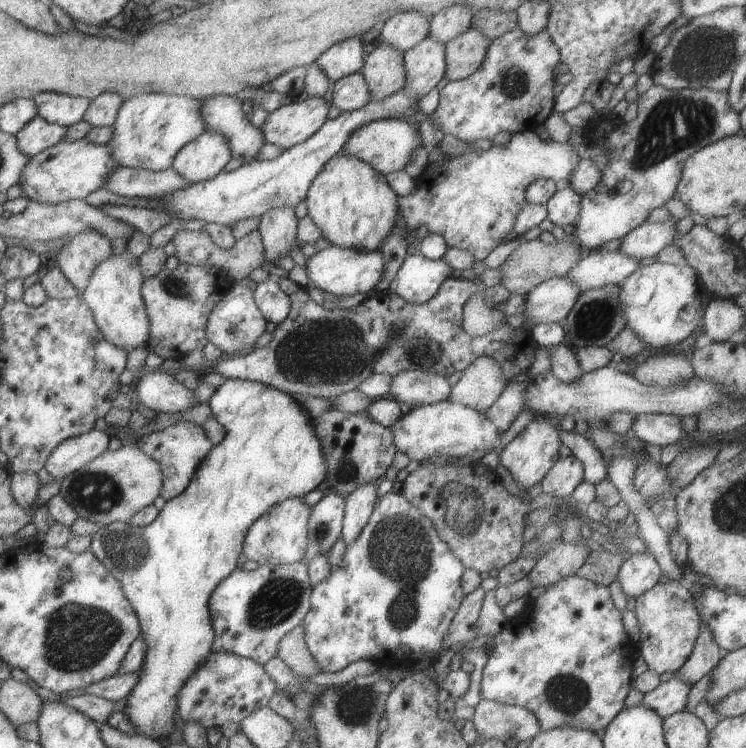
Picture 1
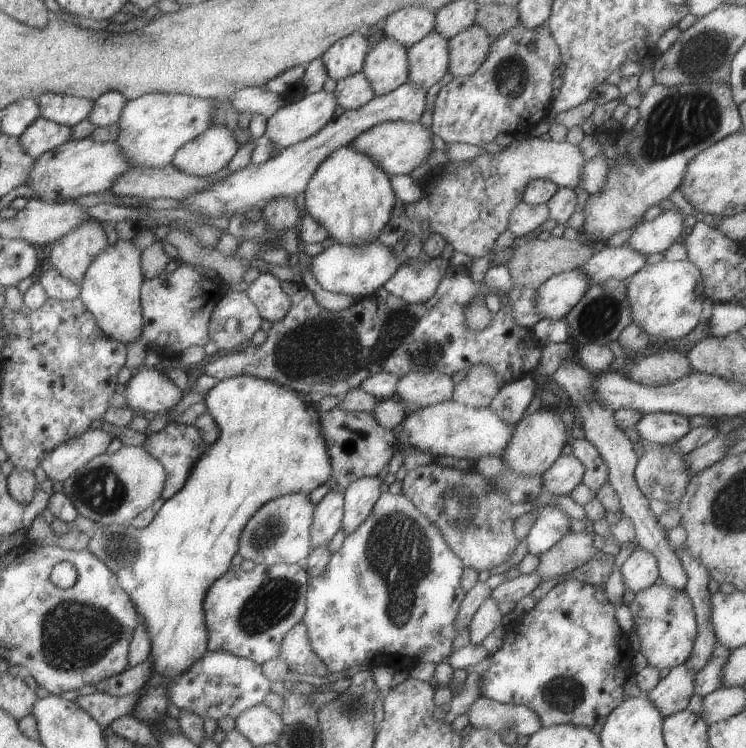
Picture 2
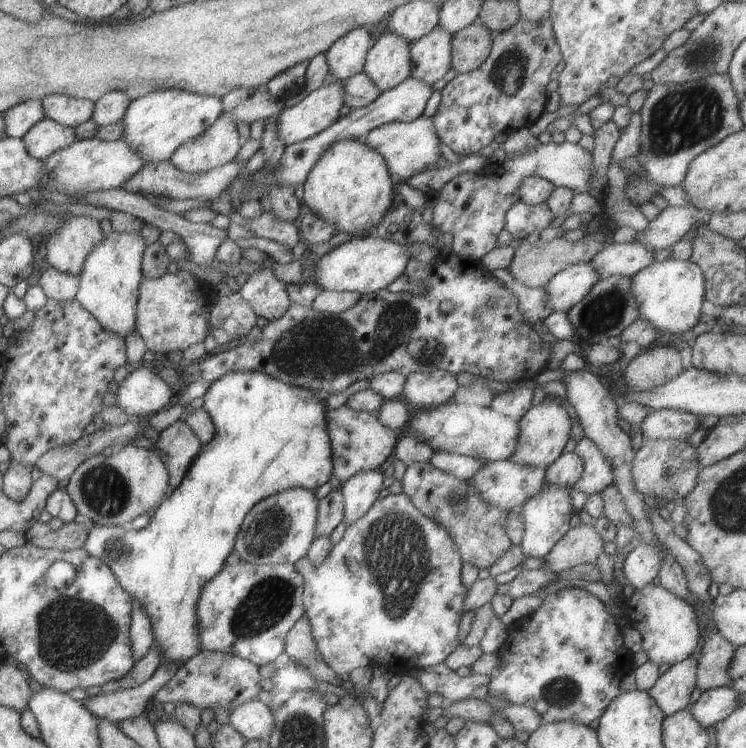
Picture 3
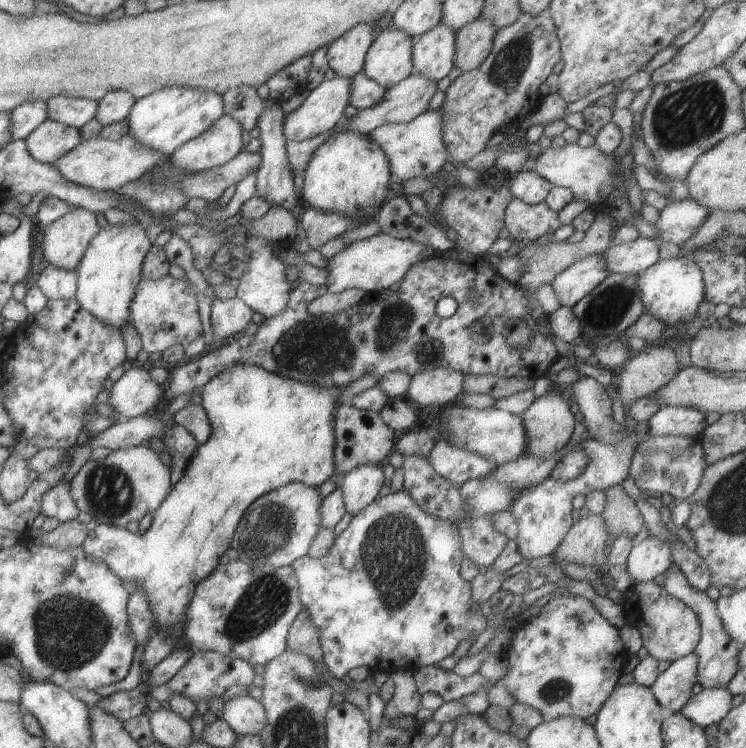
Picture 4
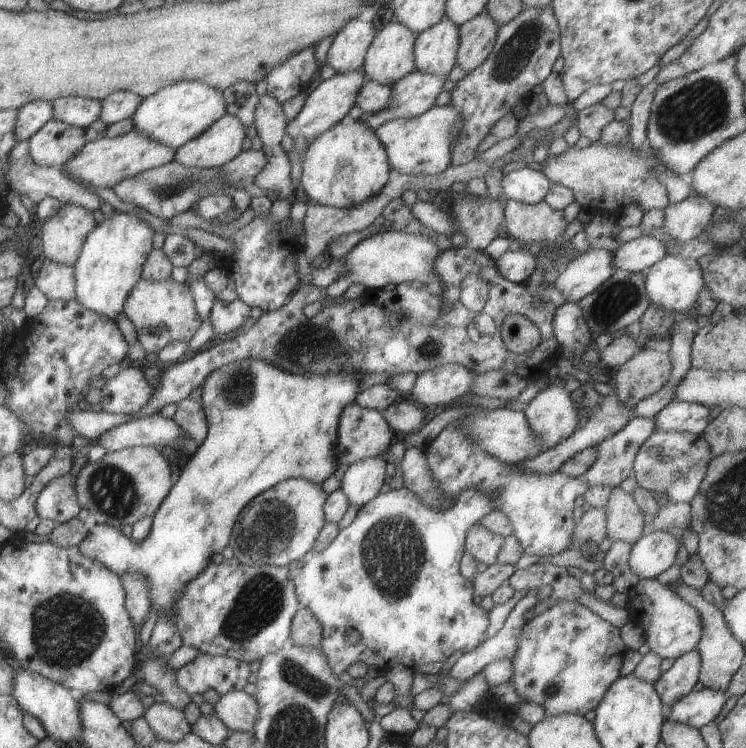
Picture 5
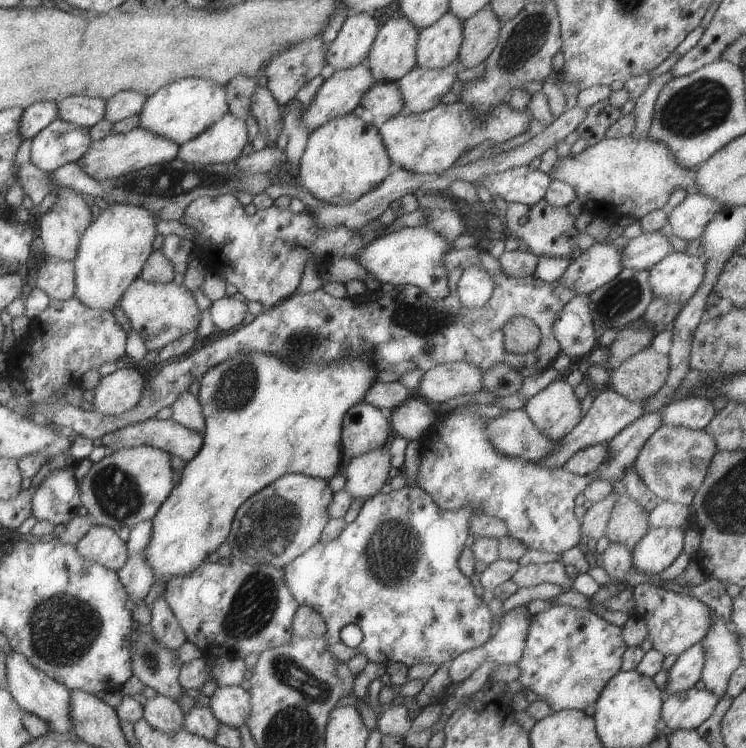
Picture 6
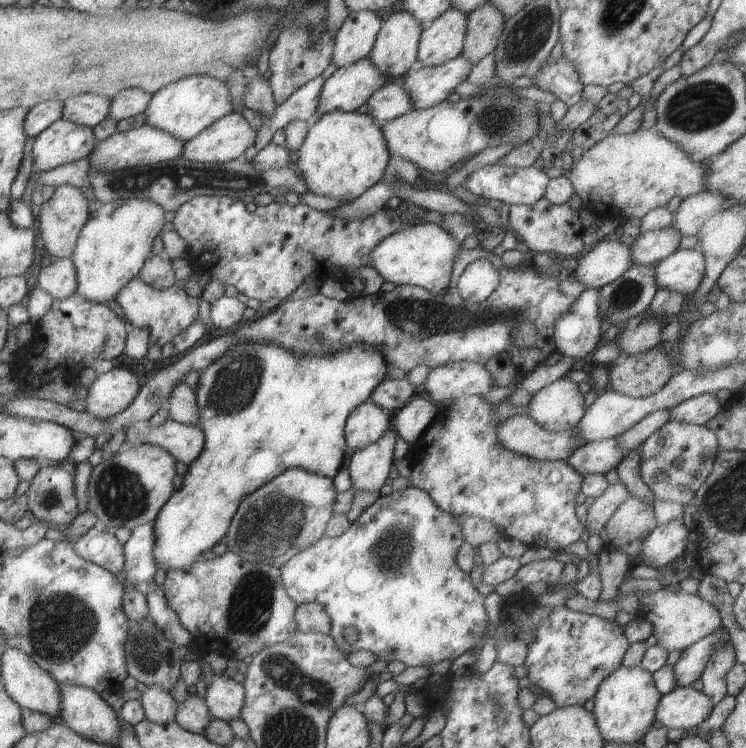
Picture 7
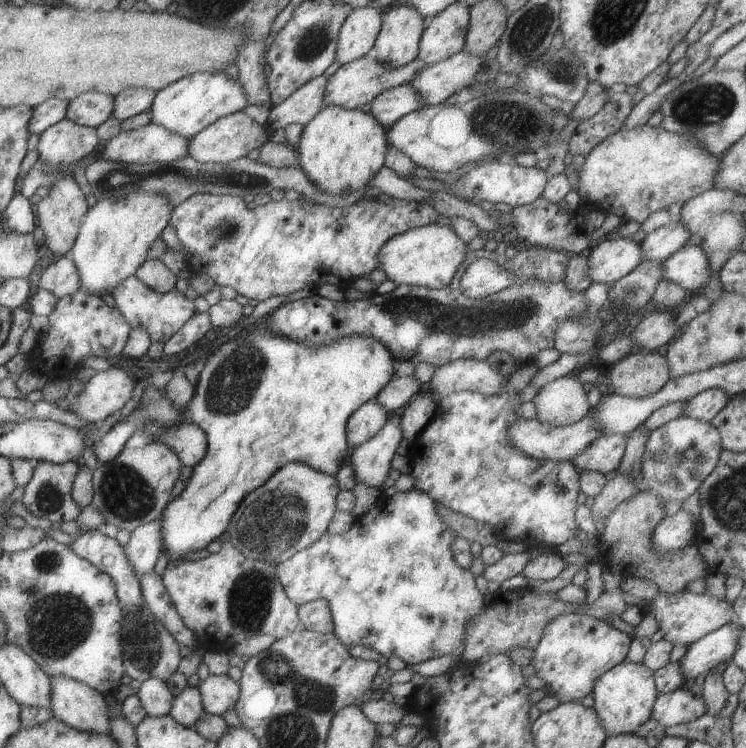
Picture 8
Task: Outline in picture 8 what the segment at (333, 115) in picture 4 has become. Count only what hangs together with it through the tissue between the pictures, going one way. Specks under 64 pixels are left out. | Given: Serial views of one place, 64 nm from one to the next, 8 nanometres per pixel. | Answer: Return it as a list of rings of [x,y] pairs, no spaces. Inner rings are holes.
[[[372,49],[366,56],[341,64],[340,68],[329,76],[326,84],[326,94],[324,94],[324,107],[341,106],[350,110],[360,109],[364,104],[368,104],[373,98],[376,98],[378,94],[382,94],[384,90],[412,82],[416,78],[416,72],[420,72],[424,65],[421,58],[418,57],[416,60],[412,60],[410,64],[402,66],[402,68],[392,68],[380,64],[376,60],[375,49]]]

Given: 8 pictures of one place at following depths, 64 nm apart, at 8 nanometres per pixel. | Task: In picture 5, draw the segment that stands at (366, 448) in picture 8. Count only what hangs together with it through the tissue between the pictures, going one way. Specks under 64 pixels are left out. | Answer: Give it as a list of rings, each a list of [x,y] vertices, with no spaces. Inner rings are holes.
[[[386,455],[364,458],[348,466],[340,488],[346,494],[350,506],[362,508],[378,496],[382,484],[386,482],[386,466]]]

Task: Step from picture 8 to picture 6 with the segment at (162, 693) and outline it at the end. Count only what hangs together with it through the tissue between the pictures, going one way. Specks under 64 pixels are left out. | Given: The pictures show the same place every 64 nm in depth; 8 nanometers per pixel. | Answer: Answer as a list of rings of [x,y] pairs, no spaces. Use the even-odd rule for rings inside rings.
[[[158,695],[147,698],[143,705],[143,719],[158,732],[176,732],[184,729],[185,712],[171,698]]]

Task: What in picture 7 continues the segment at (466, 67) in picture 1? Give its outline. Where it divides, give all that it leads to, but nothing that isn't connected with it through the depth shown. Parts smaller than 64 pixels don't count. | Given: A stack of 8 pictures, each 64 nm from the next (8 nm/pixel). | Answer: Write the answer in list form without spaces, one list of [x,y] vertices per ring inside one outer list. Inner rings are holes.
[[[492,1],[478,6],[467,17],[468,28],[461,55],[475,66],[495,50],[504,32],[506,19],[498,8],[494,8]]]

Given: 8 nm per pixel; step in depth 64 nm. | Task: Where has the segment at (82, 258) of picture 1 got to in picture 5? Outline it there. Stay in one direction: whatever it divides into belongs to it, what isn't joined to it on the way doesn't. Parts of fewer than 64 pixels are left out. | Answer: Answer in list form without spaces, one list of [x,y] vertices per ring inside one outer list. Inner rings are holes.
[[[62,204],[56,216],[48,218],[42,226],[42,246],[47,261],[76,266],[88,234],[98,224],[94,214],[76,204]]]

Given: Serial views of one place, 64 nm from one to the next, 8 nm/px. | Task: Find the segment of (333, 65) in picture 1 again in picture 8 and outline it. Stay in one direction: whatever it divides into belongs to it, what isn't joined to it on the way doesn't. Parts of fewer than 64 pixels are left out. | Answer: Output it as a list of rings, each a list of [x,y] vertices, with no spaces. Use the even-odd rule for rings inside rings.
[[[379,8],[353,9],[340,28],[336,61],[346,64],[366,56],[374,49],[382,19],[383,13]]]

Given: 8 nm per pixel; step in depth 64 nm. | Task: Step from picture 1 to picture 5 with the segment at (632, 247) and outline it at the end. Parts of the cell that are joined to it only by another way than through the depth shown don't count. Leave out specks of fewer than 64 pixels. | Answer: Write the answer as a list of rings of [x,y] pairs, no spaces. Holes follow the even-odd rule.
[[[691,192],[682,202],[664,208],[662,228],[672,239],[688,242],[708,228],[714,208],[710,200]]]

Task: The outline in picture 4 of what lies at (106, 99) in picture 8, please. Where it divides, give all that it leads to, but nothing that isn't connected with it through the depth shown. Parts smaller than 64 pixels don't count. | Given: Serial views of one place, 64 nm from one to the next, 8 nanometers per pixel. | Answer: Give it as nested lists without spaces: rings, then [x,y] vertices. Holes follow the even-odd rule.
[[[56,96],[48,100],[46,108],[50,119],[80,129],[96,116],[98,101]]]

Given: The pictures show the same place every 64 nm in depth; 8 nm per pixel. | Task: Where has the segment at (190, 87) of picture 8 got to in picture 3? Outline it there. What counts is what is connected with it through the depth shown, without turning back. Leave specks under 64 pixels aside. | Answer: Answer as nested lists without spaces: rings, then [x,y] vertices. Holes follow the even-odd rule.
[[[160,90],[131,100],[121,120],[124,124],[122,140],[128,142],[132,150],[144,158],[144,162],[170,161],[184,142],[206,132],[220,116],[224,116],[221,98],[200,96],[185,90]]]

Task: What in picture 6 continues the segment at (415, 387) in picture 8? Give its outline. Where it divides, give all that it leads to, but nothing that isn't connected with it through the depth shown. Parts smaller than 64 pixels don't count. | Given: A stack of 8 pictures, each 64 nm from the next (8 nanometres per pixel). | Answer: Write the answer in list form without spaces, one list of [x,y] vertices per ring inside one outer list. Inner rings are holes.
[[[398,381],[377,382],[368,388],[368,392],[364,396],[364,402],[387,412],[398,408],[412,393]]]

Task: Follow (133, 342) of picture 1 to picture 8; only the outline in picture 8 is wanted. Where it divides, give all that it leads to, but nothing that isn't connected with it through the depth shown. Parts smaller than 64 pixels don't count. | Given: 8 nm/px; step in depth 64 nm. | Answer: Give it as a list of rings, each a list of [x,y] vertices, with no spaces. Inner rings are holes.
[[[146,191],[128,193],[123,199],[99,200],[89,208],[70,252],[79,268],[80,289],[102,296],[105,292],[113,293],[122,280],[134,276],[148,260],[152,243],[169,225],[172,211],[164,196]]]

